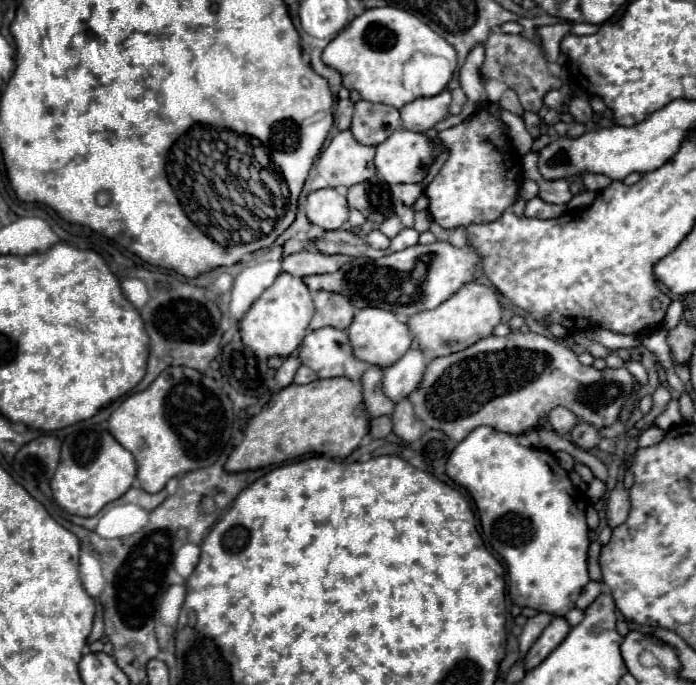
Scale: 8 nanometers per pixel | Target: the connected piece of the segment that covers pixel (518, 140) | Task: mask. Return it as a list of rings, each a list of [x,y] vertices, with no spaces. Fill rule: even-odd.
[[[501,110],[501,119],[508,126],[508,140],[510,146],[519,154],[529,154],[533,146],[533,138],[525,128],[523,118],[509,111]]]

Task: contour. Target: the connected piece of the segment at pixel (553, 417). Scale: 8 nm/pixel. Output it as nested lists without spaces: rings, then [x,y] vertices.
[[[553,408],[549,414],[547,414],[547,422],[551,426],[551,430],[557,434],[557,436],[567,436],[569,430],[579,422],[577,416],[573,416],[567,408]]]

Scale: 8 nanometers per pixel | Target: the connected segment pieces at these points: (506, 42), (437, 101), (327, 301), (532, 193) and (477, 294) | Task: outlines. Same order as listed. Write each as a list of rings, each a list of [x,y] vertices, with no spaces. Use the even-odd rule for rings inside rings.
[[[491,34],[485,42],[485,62],[481,68],[483,76],[491,80],[501,80],[509,88],[513,88],[523,104],[525,110],[539,112],[543,106],[543,96],[553,88],[563,88],[563,82],[549,74],[547,60],[541,56],[539,46],[535,46],[525,36],[513,36],[513,34]]]
[[[443,90],[437,96],[431,98],[419,98],[409,104],[405,104],[401,112],[403,130],[411,132],[425,132],[433,128],[437,122],[441,122],[447,116],[447,108],[451,102],[451,92]]]
[[[319,290],[313,294],[313,302],[315,302],[317,312],[309,324],[311,330],[325,328],[325,326],[347,328],[355,316],[355,312],[353,312],[355,308],[353,308],[351,300],[343,294]]]
[[[525,180],[520,184],[519,195],[526,201],[538,196],[539,188],[535,181]]]
[[[473,282],[473,284],[465,284],[461,292],[453,294],[435,310],[419,312],[417,316],[411,316],[407,324],[409,324],[411,334],[419,340],[419,346],[425,352],[425,358],[433,360],[439,356],[461,352],[473,346],[475,342],[491,336],[495,326],[501,322],[501,318],[503,318],[503,308],[499,304],[497,292],[489,286]]]

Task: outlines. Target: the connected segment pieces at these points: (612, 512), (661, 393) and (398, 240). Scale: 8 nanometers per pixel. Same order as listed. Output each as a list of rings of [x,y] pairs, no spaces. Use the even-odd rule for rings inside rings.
[[[619,482],[615,486],[615,490],[611,490],[609,502],[607,502],[607,524],[609,524],[609,528],[611,530],[619,528],[627,520],[627,512],[629,512],[629,492]]]
[[[659,386],[659,390],[655,390],[653,392],[653,414],[649,414],[649,416],[657,416],[657,414],[661,414],[663,412],[663,408],[665,408],[665,404],[669,402],[669,398],[671,398],[671,394],[669,394],[669,390],[665,388],[665,386]]]
[[[405,228],[403,232],[399,232],[393,240],[391,240],[391,246],[387,252],[399,252],[399,250],[405,250],[409,246],[415,246],[419,240],[419,232],[413,230],[413,228]]]

